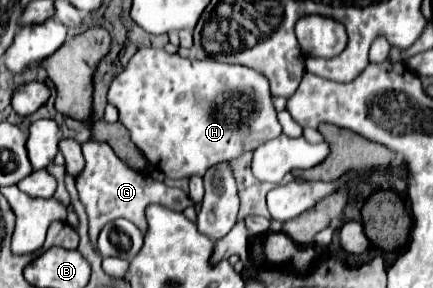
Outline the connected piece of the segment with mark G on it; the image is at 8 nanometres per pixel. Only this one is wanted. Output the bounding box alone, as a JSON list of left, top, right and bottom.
[75,140,193,242]

